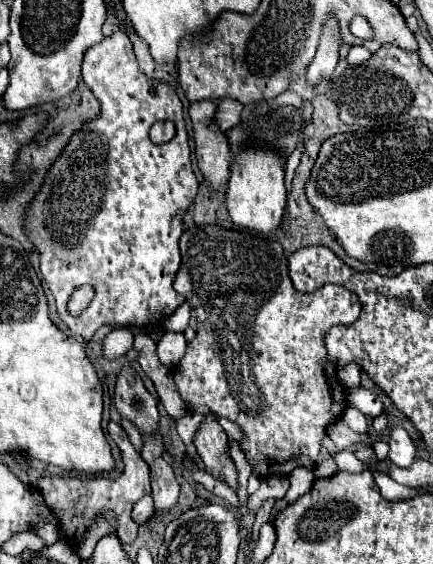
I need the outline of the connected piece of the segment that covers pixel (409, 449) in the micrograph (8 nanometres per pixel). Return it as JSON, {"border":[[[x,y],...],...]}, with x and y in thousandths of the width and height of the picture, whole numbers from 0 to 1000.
{"border":[[[910,757],[901,764],[901,778],[896,778],[896,814],[924,828],[947,828],[956,810],[961,810],[961,793],[947,778],[947,771],[928,761],[928,757]]]}

